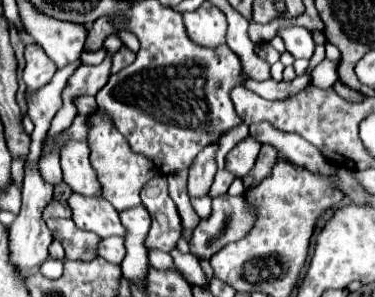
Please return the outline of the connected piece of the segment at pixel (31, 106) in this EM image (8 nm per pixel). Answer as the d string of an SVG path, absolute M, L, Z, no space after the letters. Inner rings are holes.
M82 59L62 67L56 71L56 75L52 77L50 83L46 83L44 87L40 87L38 91L34 93L24 93L24 99L26 99L26 115L30 117L30 121L34 123L34 131L30 135L32 143L30 143L30 153L28 153L28 159L24 163L24 171L28 167L32 167L38 157L40 157L40 151L42 151L42 143L44 143L44 137L50 129L50 123L54 119L54 115L58 113L58 109L62 107L62 89L66 87L70 75L82 65Z

